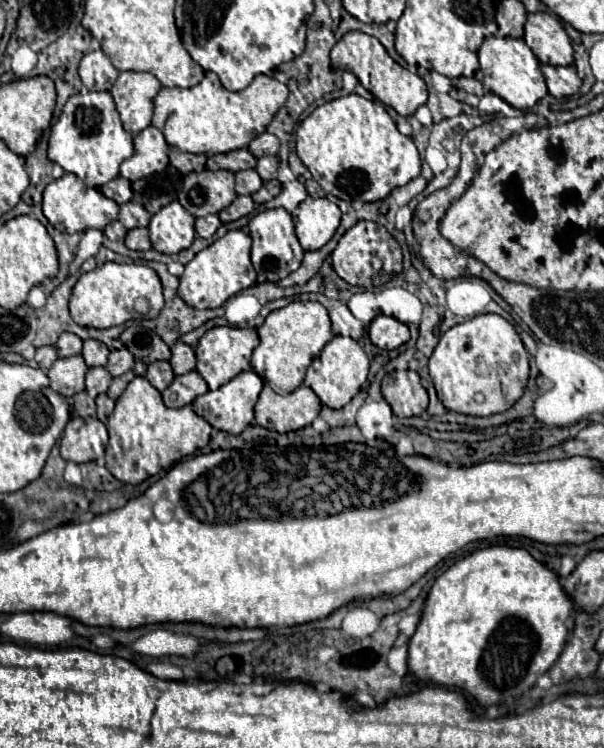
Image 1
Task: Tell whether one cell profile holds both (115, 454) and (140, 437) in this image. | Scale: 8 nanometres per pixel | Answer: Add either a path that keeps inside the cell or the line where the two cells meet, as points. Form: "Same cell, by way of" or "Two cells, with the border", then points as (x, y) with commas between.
Same cell, by way of (134, 453)

